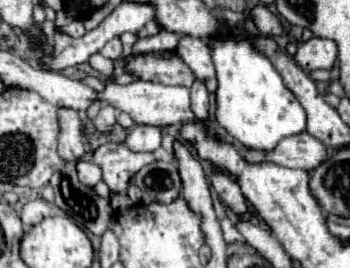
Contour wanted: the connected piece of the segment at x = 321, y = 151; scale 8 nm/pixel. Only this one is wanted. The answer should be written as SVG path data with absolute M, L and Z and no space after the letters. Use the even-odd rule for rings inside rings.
M307 132L297 136L287 136L273 148L273 152L261 150L245 150L245 160L249 162L273 162L285 168L301 168L313 170L327 158L327 148Z

